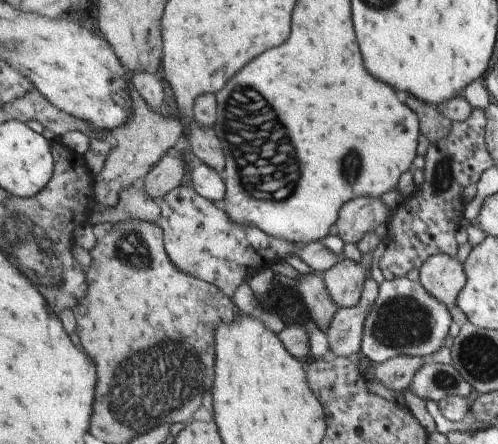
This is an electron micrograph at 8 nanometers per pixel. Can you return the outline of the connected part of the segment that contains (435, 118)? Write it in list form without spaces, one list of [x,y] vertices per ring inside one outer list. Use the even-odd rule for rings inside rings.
[[[403,93],[403,97],[406,97],[405,105],[411,107],[419,115],[419,131],[429,142],[431,141],[431,146],[432,143],[439,143],[441,139],[449,137],[449,133],[453,129],[453,122],[447,119],[438,108],[424,101],[419,101],[407,93]]]

